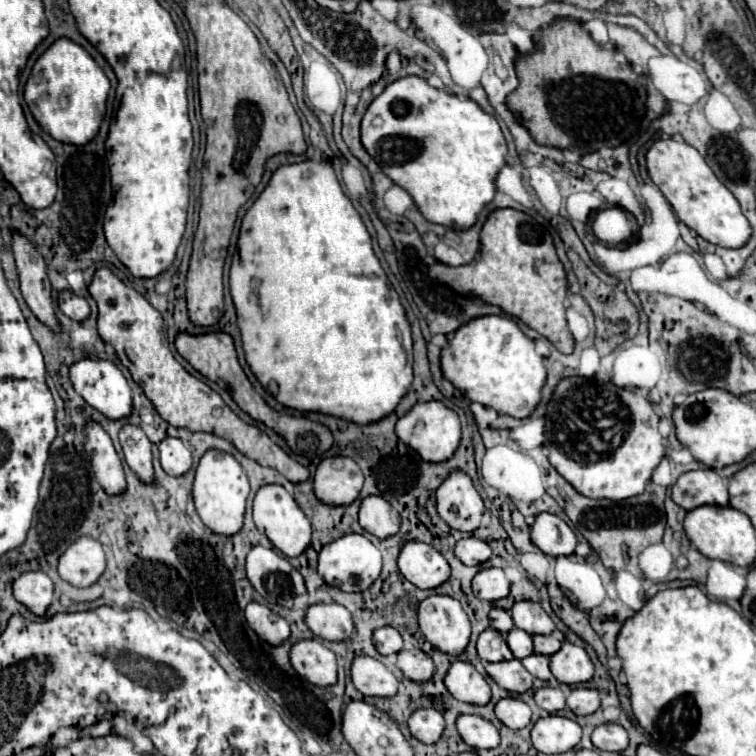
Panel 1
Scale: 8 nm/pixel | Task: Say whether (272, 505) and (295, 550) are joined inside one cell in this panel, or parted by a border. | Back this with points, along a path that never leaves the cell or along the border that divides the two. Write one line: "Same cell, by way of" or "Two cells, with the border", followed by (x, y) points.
Same cell, by way of (282, 526)

